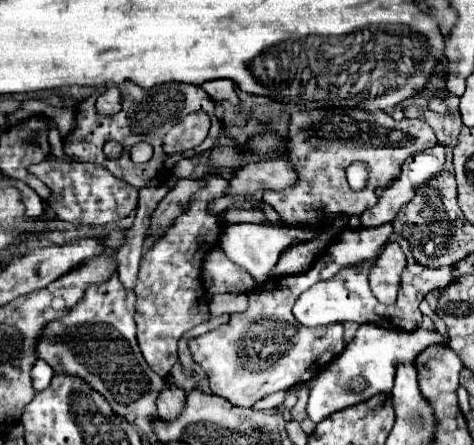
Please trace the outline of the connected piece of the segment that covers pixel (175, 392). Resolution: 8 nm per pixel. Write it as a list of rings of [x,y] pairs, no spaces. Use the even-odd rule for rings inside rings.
[[[167,383],[161,391],[161,397],[157,399],[159,417],[163,421],[173,421],[173,417],[179,417],[179,413],[185,407],[185,399],[187,399],[187,393],[183,389],[173,387],[173,385]]]

